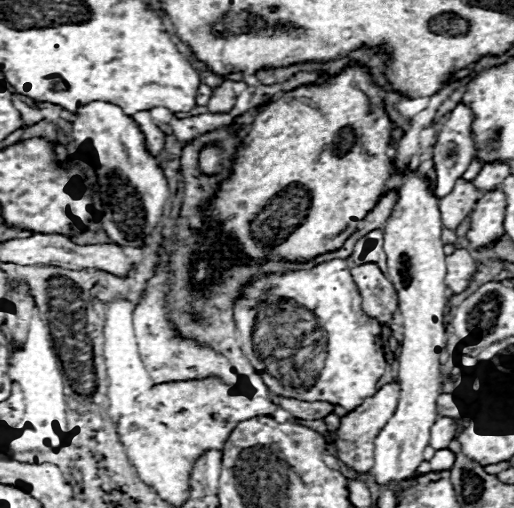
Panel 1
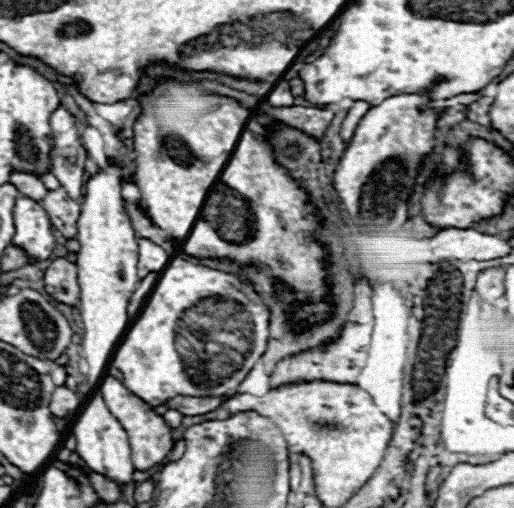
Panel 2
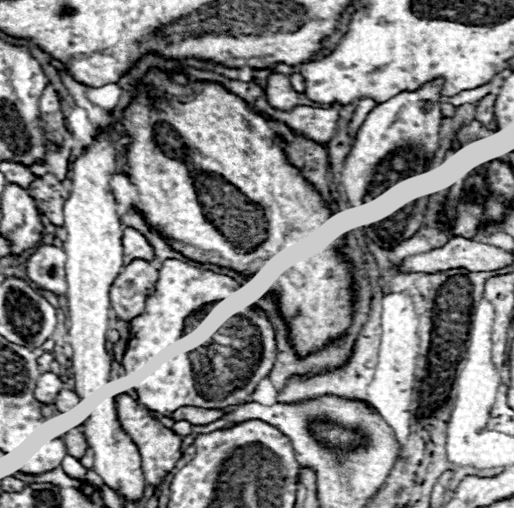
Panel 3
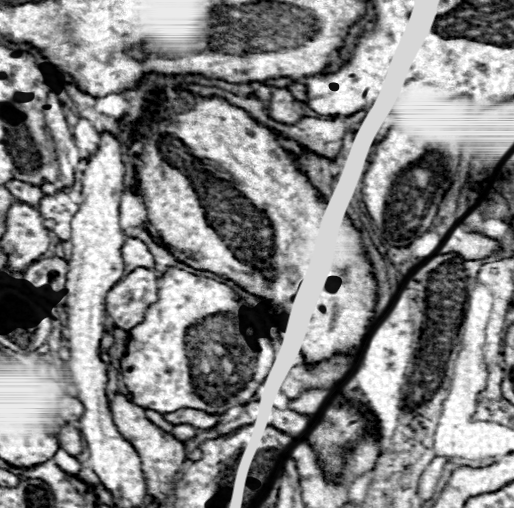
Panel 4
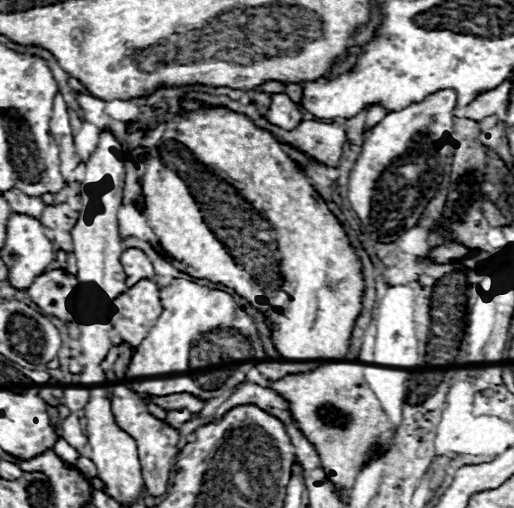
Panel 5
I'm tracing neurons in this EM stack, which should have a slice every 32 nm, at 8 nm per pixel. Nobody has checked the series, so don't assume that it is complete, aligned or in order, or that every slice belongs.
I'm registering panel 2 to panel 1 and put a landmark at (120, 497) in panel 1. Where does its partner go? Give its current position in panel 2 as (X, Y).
(390, 494)

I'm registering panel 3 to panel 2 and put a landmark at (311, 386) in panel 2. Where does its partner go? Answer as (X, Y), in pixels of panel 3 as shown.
(319, 397)

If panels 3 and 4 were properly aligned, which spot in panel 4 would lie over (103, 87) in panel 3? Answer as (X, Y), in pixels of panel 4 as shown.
(105, 98)

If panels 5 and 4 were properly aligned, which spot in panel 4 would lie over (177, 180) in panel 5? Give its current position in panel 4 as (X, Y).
(177, 176)

